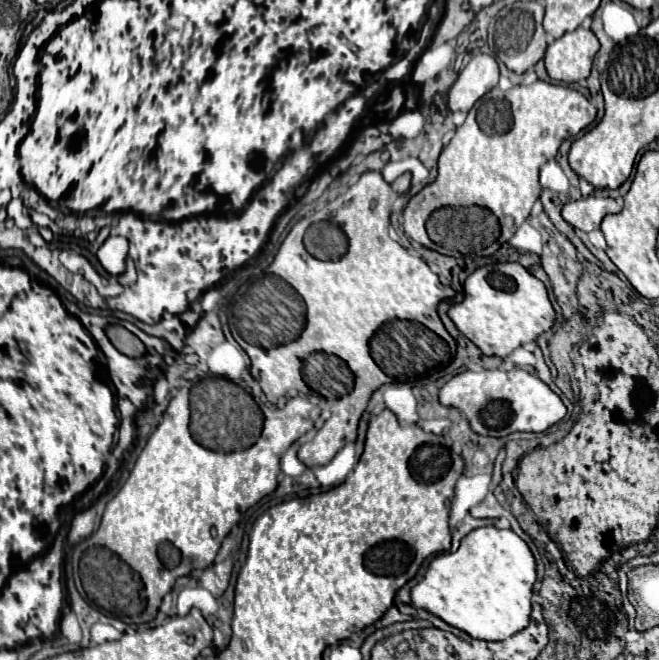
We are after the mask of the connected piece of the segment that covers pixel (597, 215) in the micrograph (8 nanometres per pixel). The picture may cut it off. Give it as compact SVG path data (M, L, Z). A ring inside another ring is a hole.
M594 195L566 203L562 207L562 217L574 229L580 229L586 233L600 229L602 219L612 213L620 213L620 205L610 197L594 197Z

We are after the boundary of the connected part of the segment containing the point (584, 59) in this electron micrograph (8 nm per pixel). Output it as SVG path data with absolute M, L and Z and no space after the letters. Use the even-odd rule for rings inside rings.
M578 27L572 33L564 33L560 39L552 41L544 55L544 65L554 81L578 83L590 75L592 59L600 43L590 29Z

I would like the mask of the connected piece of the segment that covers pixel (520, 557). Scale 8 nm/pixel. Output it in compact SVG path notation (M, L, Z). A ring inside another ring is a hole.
M480 527L468 533L456 553L442 553L432 559L428 571L420 583L410 591L412 605L438 615L448 625L466 631L474 639L502 641L522 631L530 621L532 609L532 585L536 581L536 563L528 545L512 529Z

